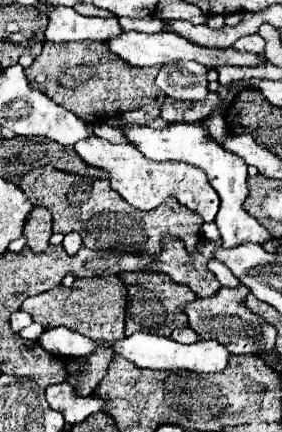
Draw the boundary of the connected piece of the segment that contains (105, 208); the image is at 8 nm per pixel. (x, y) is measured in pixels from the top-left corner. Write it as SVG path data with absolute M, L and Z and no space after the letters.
M50 165L28 171L18 185L34 205L42 205L52 213L54 233L66 235L70 231L76 231L82 235L84 247L92 251L116 249L158 259L158 255L162 253L162 241L166 237L180 239L182 243L186 243L186 249L194 249L200 241L198 229L204 223L202 217L198 217L188 207L174 203L174 199L166 199L166 203L158 205L156 209L138 211L128 205L116 191L112 191L106 179L80 177L58 171Z

